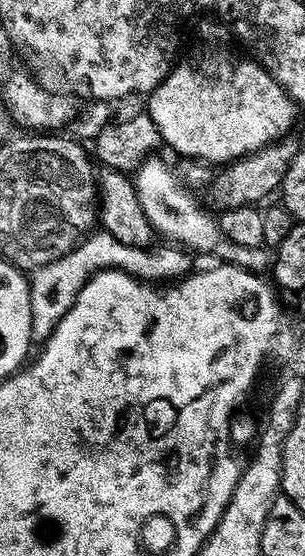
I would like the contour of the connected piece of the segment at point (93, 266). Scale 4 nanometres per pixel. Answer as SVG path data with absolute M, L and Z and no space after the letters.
M97 230L84 237L62 258L34 269L29 280L32 337L39 342L47 340L60 318L75 305L77 294L83 289L88 278L106 268L119 268L143 280L163 278L165 282L180 279L194 269L195 258L188 249L173 244L163 245L165 246L155 244L145 249L133 247L117 241L117 238L113 238L108 232Z

